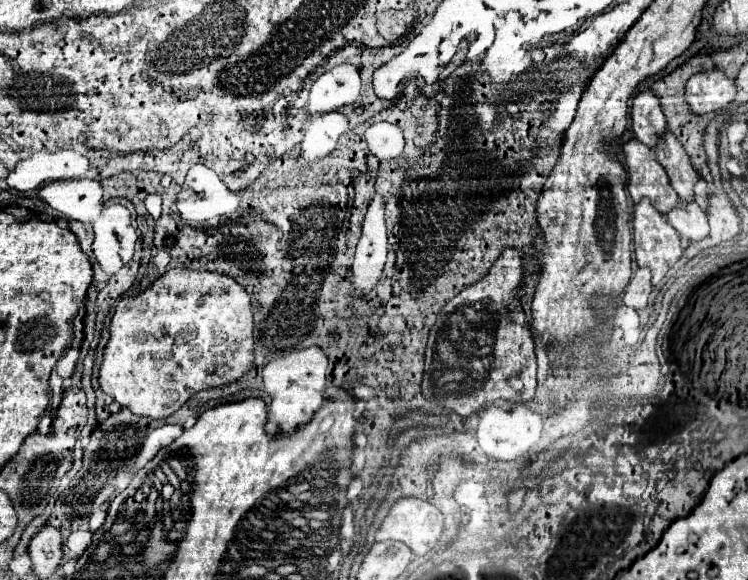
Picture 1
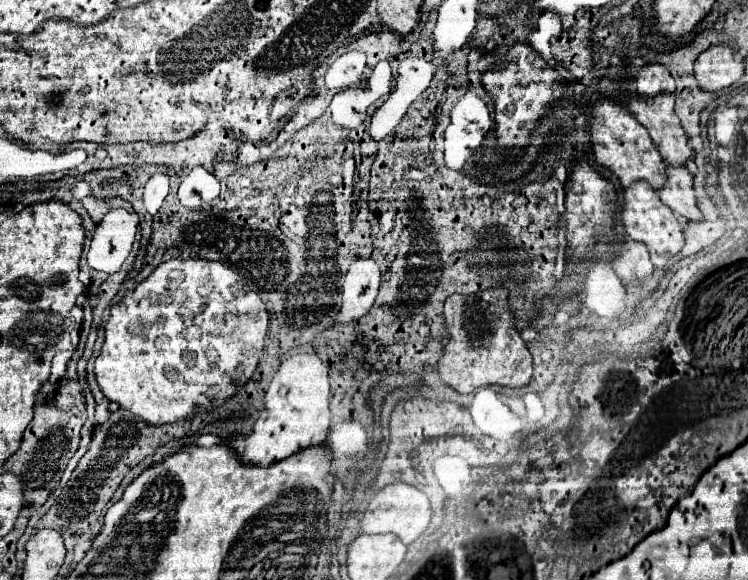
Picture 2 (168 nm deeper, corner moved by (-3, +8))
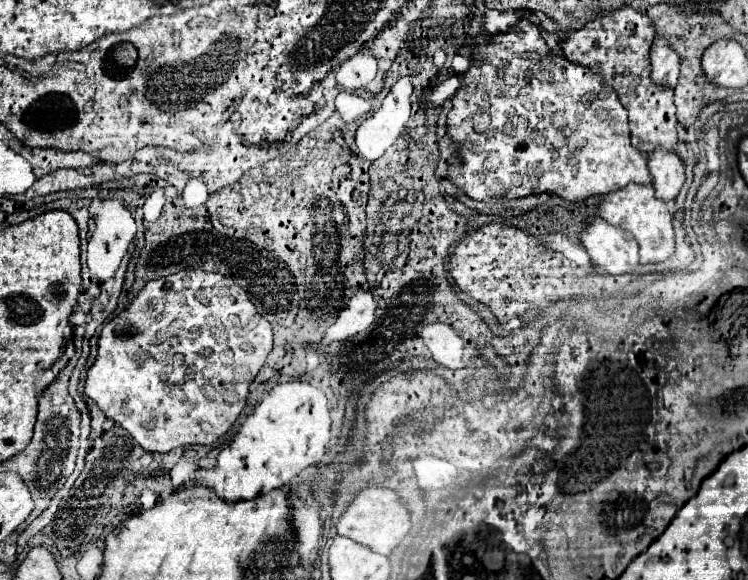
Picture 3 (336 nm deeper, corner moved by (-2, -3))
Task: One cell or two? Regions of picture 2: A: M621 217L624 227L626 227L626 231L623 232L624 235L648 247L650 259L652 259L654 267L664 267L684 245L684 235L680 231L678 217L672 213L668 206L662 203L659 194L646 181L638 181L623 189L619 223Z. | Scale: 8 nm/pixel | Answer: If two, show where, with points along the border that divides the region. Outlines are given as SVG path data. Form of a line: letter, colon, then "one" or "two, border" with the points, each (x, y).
A: one

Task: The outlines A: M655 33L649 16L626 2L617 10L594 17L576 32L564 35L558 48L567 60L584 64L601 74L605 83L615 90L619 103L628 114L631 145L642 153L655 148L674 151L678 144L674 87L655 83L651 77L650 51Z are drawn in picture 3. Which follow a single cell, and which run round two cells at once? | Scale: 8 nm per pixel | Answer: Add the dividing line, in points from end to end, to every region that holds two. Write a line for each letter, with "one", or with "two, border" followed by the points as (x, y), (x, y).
A: one

